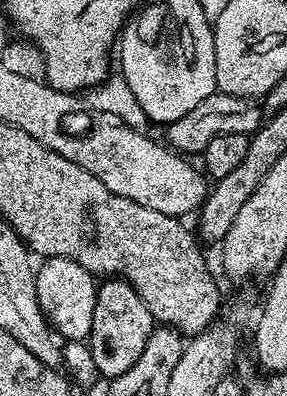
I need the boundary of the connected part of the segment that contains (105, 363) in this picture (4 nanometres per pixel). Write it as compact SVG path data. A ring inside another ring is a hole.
M123 279L105 280L99 286L97 299L94 300L90 334L90 348L97 374L101 378L111 379L130 371L130 367L138 363L138 355L142 355L142 347L146 347L146 339L150 339L153 328L150 311L130 282Z

